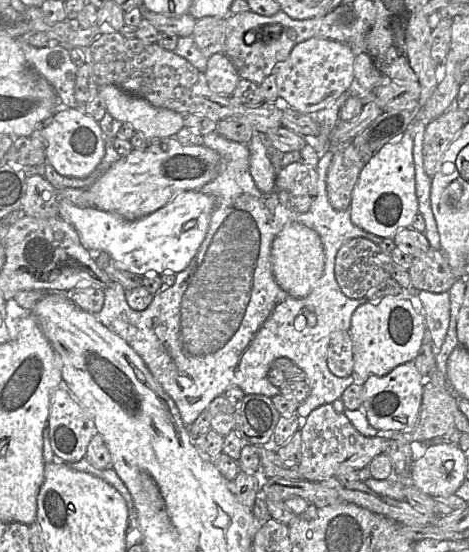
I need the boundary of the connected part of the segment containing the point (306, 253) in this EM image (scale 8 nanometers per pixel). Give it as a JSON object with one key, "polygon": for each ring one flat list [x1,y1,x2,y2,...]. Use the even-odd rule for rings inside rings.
{"polygon":[[301,223,284,226,272,243,272,267,279,286,295,298,306,297,317,284,324,269,324,249,316,231]]}

